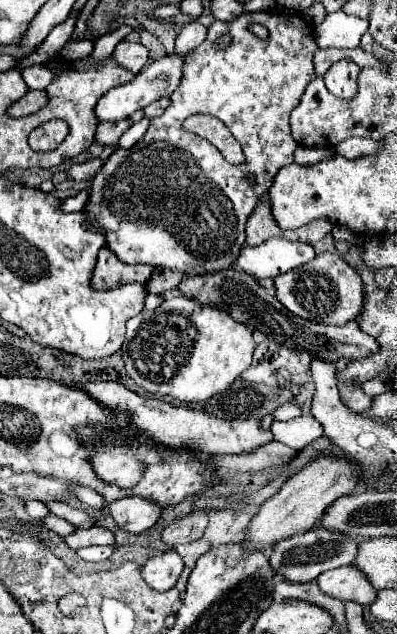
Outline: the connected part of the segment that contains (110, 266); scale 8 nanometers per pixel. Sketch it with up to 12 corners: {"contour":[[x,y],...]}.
{"contour":[[101,248],[91,288],[147,282],[153,266],[123,264]]}

